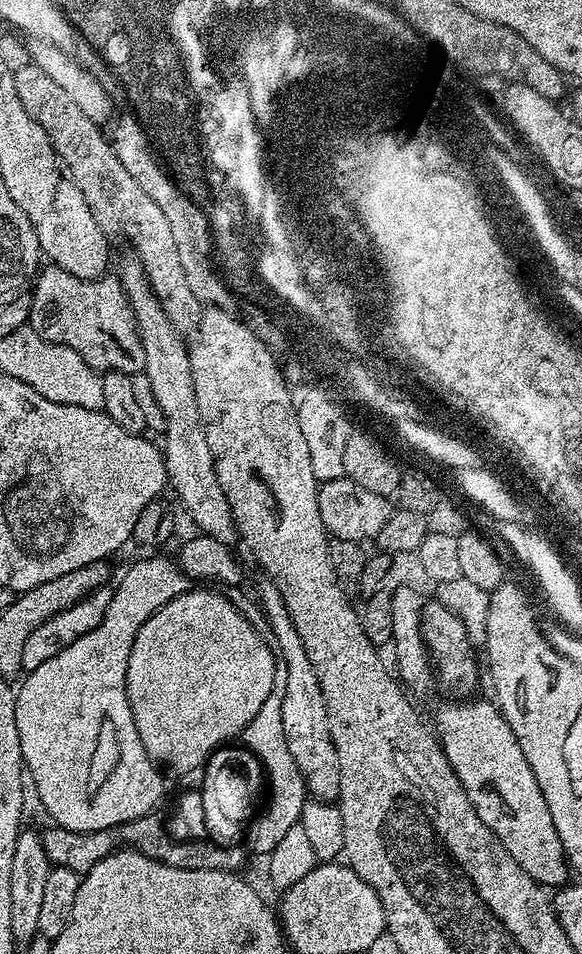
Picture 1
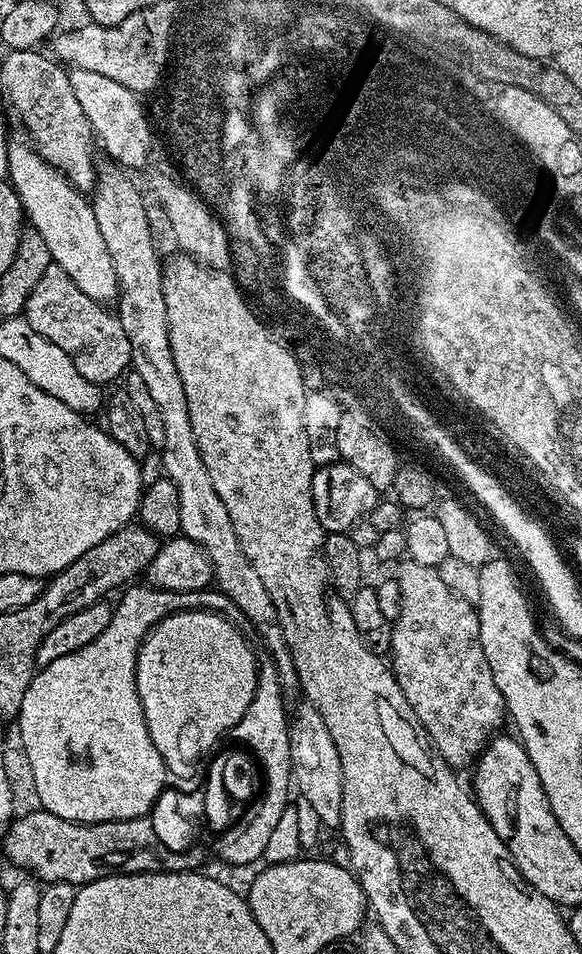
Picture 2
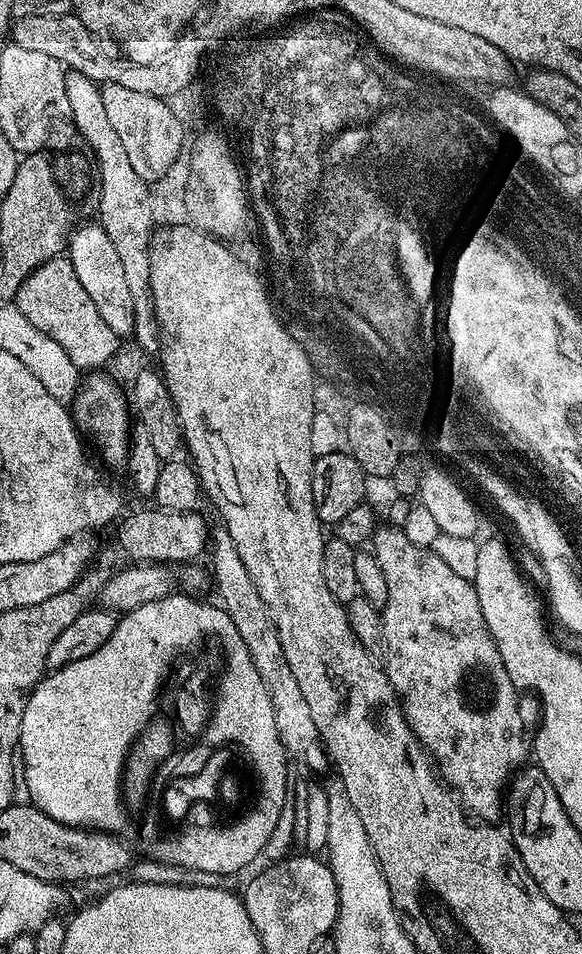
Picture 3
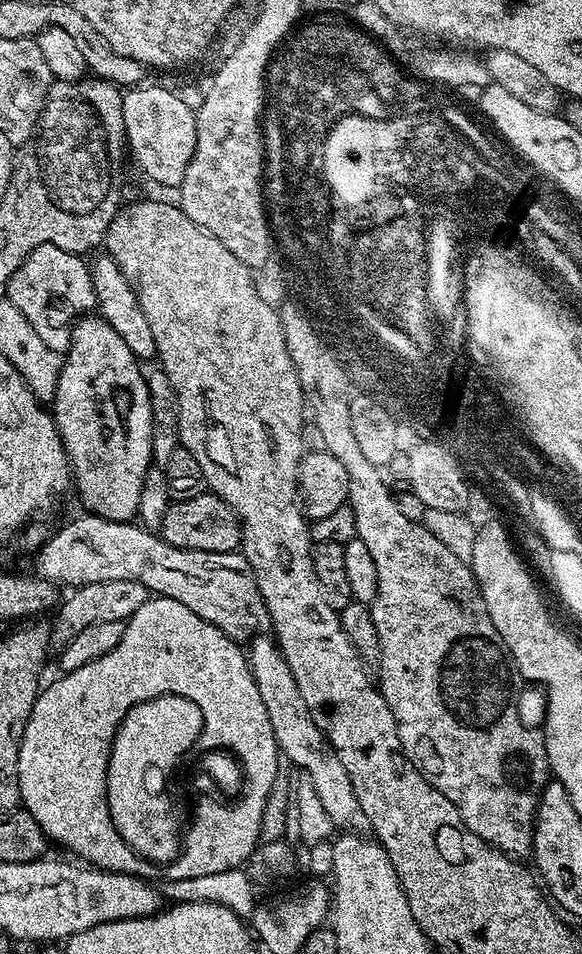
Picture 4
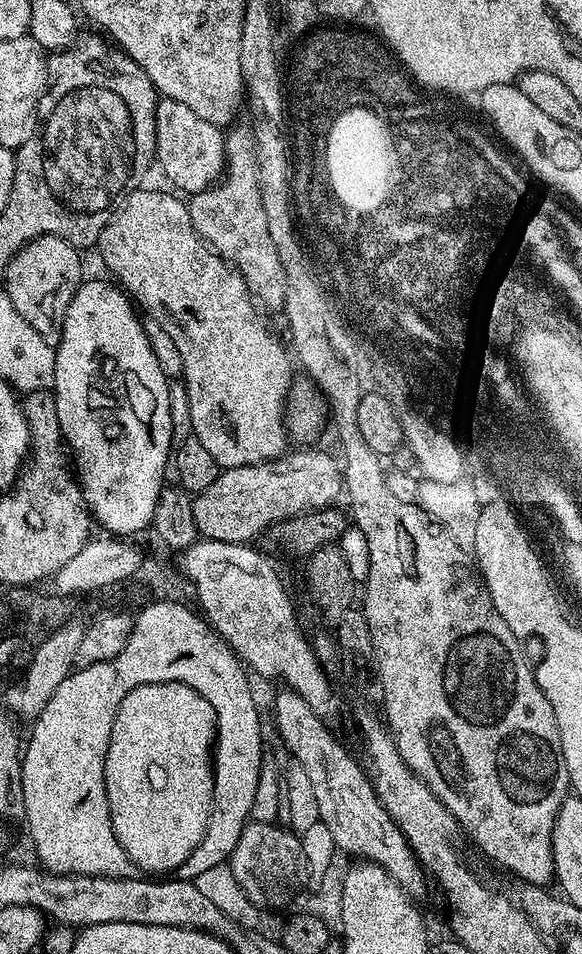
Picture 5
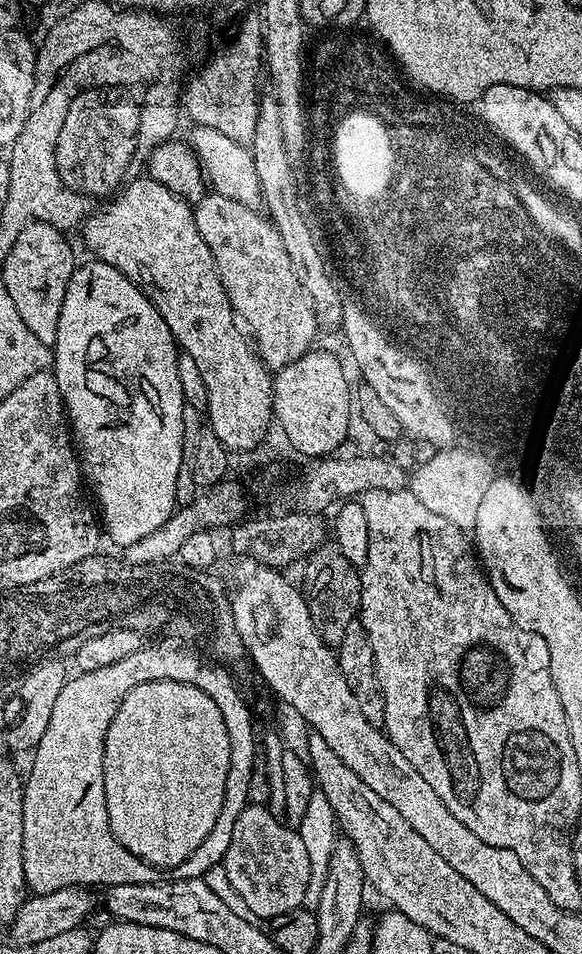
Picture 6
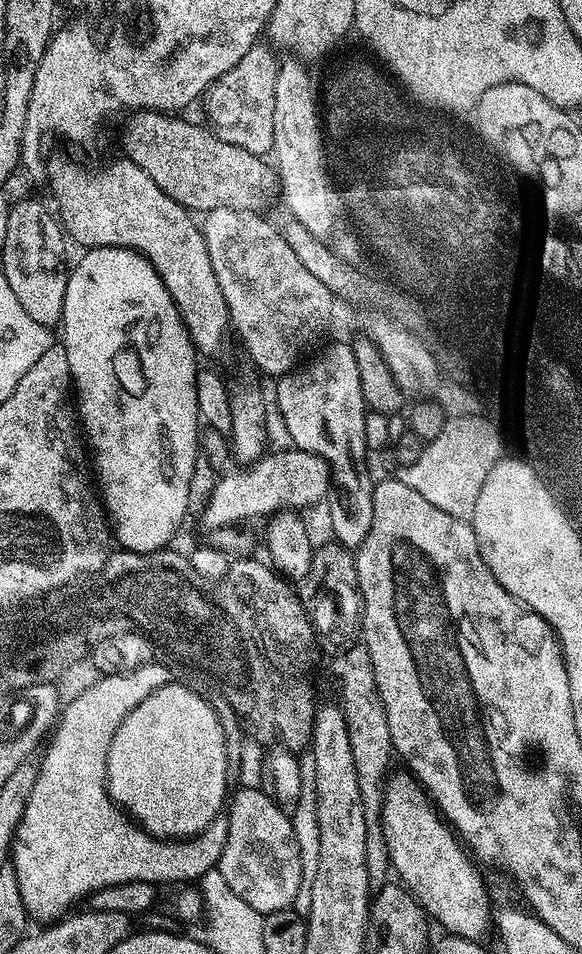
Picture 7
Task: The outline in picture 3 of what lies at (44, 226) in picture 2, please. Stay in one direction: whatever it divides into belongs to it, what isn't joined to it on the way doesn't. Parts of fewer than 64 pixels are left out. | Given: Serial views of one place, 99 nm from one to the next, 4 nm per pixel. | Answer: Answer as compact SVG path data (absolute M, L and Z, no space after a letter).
M92 222L82 226L77 227L69 237L66 254L74 266L78 280L85 287L86 294L94 302L106 326L113 330L116 336L131 337L134 330L134 298L130 298L126 273L122 271L122 262L115 251L114 242L110 241L99 224Z

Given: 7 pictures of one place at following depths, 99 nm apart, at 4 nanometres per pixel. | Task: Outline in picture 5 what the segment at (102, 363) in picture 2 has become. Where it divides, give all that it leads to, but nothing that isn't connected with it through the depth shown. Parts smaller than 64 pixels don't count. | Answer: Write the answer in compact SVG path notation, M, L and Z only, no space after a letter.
M40 236L19 248L2 274L2 290L10 302L14 302L14 310L18 310L18 314L42 334L42 342L55 346L62 338L70 298L74 298L82 283L80 256L78 249L62 238Z

